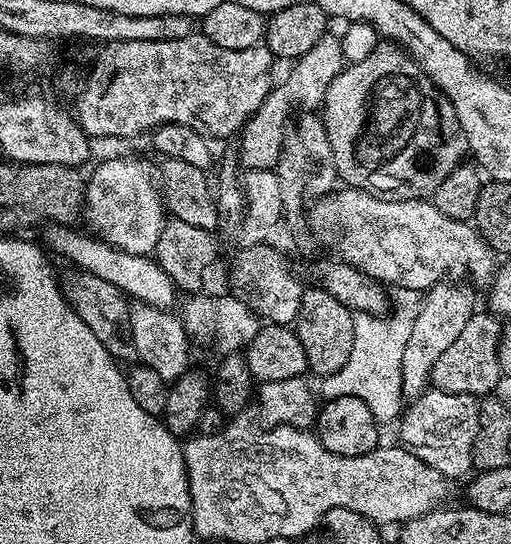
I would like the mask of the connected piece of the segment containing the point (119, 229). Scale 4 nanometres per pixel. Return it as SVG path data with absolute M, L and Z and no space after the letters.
M115 156L112 160L101 161L92 170L91 176L89 172L86 177L81 216L92 228L88 229L104 243L129 254L151 256L165 223L163 193L156 173L154 176L143 160L126 160L123 156Z

